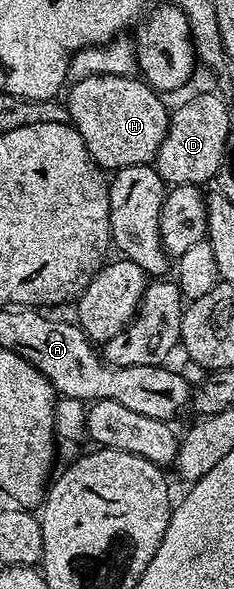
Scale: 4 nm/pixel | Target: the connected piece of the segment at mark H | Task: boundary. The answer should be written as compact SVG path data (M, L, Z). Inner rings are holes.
M98 73L95 77L80 77L69 86L70 98L66 101L66 109L70 112L69 124L84 139L84 147L92 155L92 159L103 171L117 171L124 167L149 165L157 158L160 143L168 135L171 110L166 109L163 98L157 89L146 84L145 80L134 75L120 77L111 73Z

